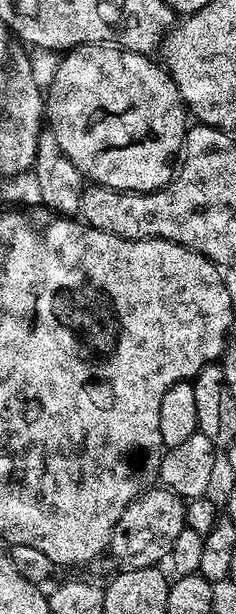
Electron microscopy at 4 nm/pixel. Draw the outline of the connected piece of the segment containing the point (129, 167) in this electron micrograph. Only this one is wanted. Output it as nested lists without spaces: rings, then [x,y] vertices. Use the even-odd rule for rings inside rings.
[[[85,46],[79,50],[72,50],[68,56],[56,68],[52,76],[52,89],[46,92],[46,120],[50,125],[50,131],[56,137],[58,146],[74,166],[84,175],[85,181],[102,188],[113,188],[116,192],[157,192],[164,188],[172,180],[174,175],[174,161],[181,155],[184,147],[184,137],[188,135],[190,127],[190,113],[184,107],[184,99],[178,90],[178,86],[172,81],[172,77],[159,63],[156,64],[145,53],[127,52],[125,48],[115,46]]]

